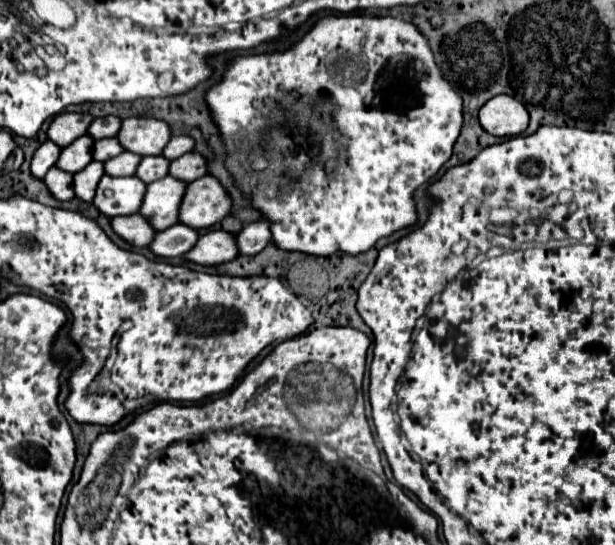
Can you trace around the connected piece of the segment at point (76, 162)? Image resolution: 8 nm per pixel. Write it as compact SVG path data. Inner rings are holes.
M88 135L76 139L72 145L62 149L56 165L68 173L78 173L92 161L92 145L94 145L94 141Z

